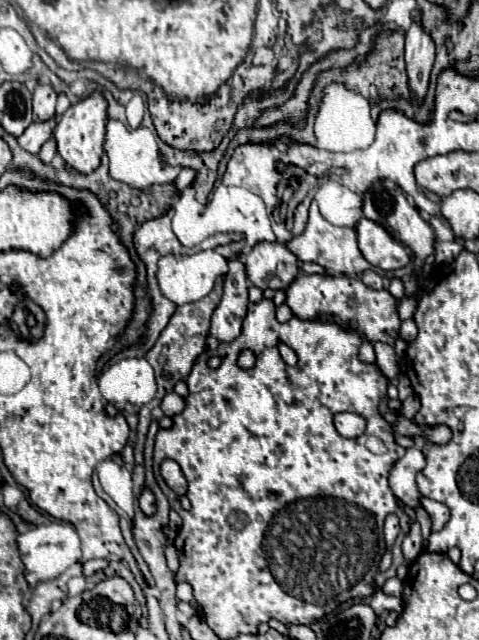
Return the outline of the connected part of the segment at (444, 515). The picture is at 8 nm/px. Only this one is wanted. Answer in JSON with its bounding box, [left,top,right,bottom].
[423,498,449,532]

